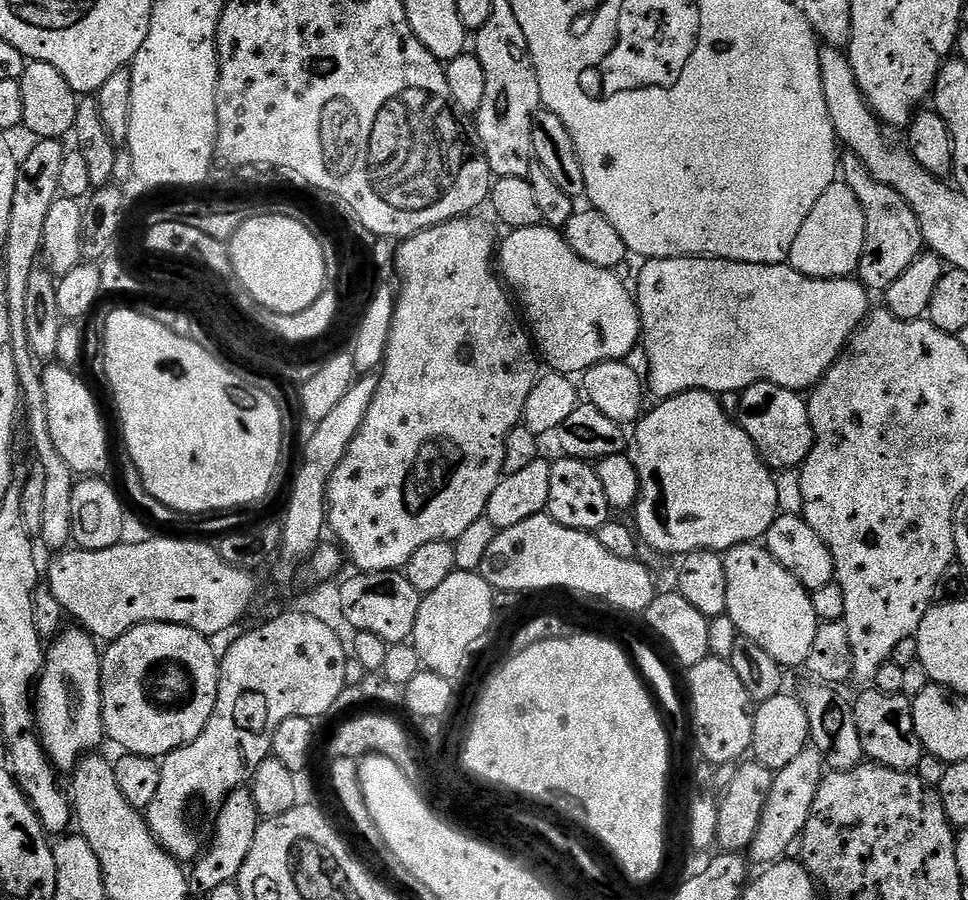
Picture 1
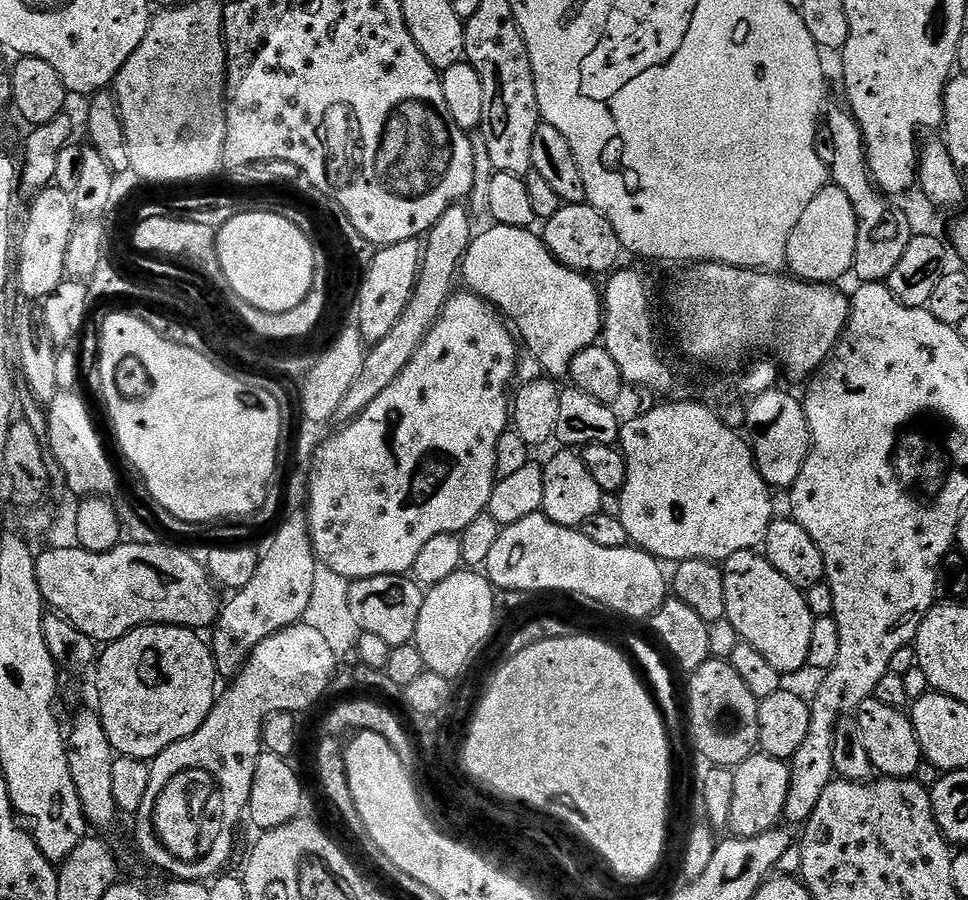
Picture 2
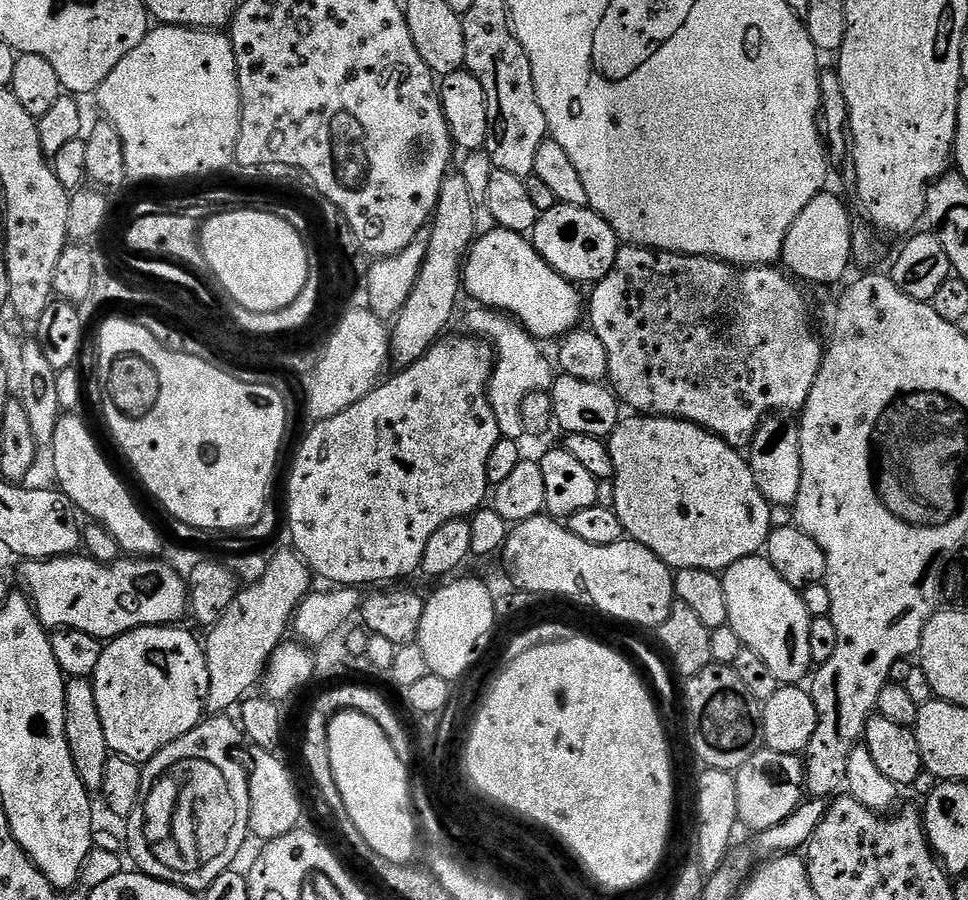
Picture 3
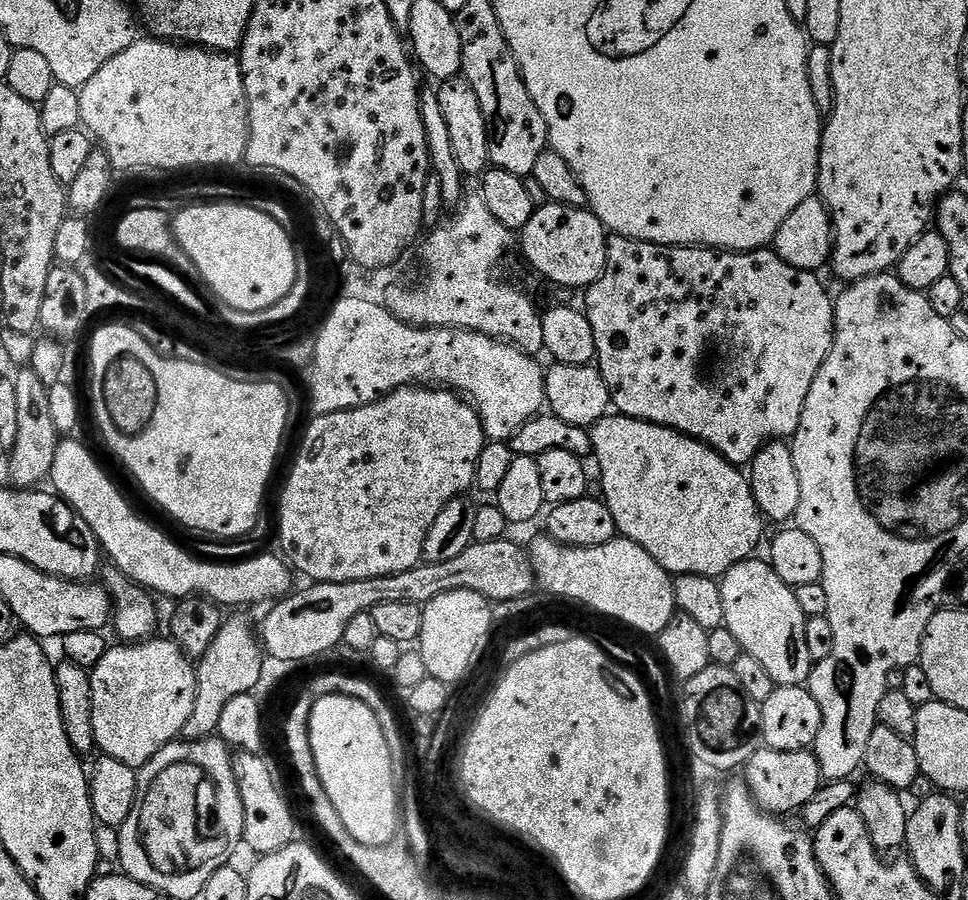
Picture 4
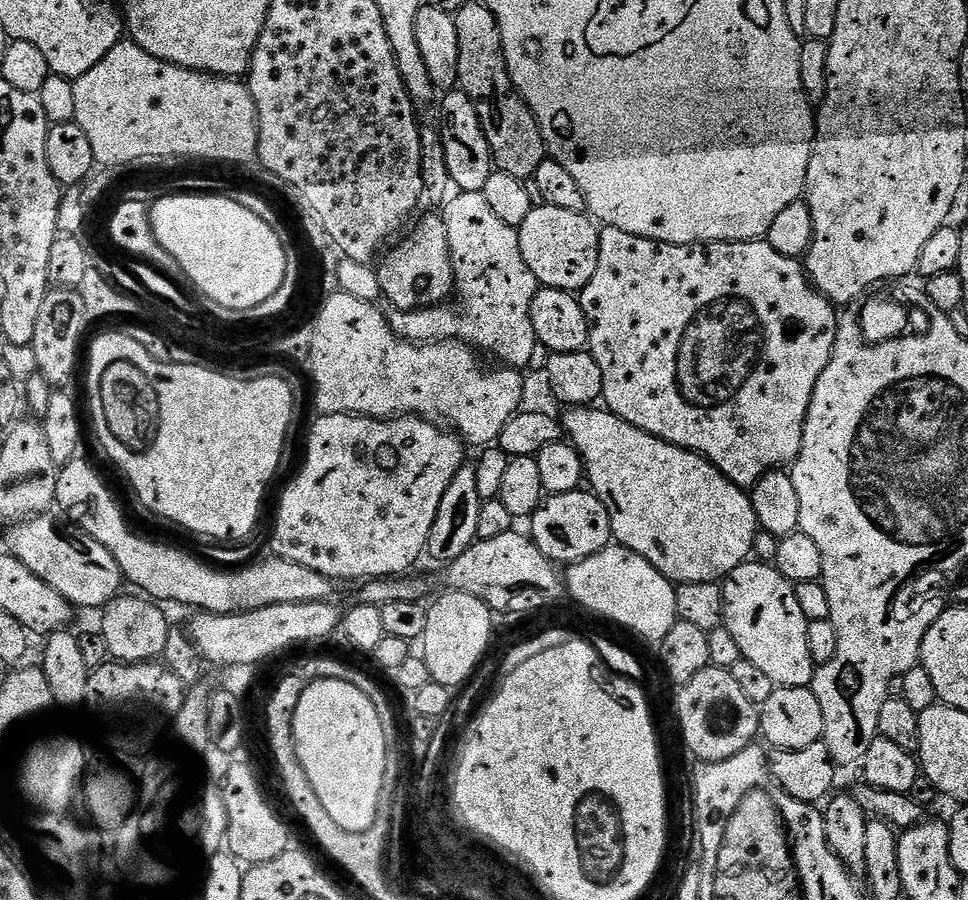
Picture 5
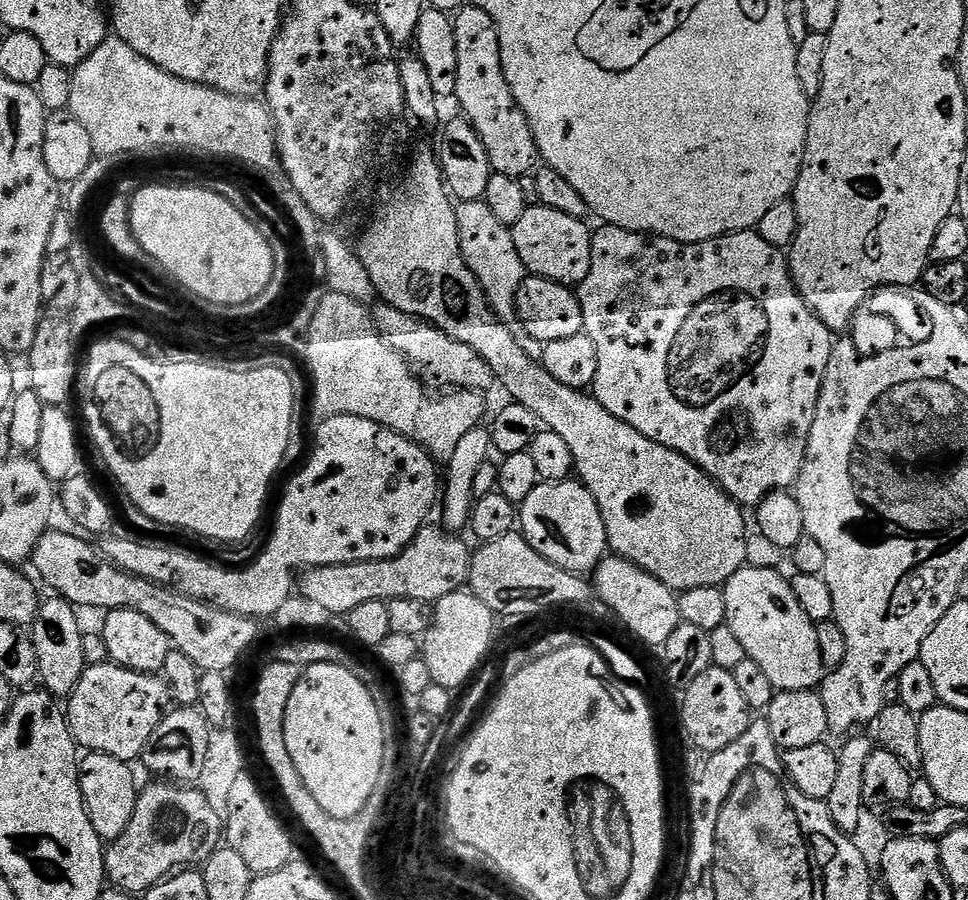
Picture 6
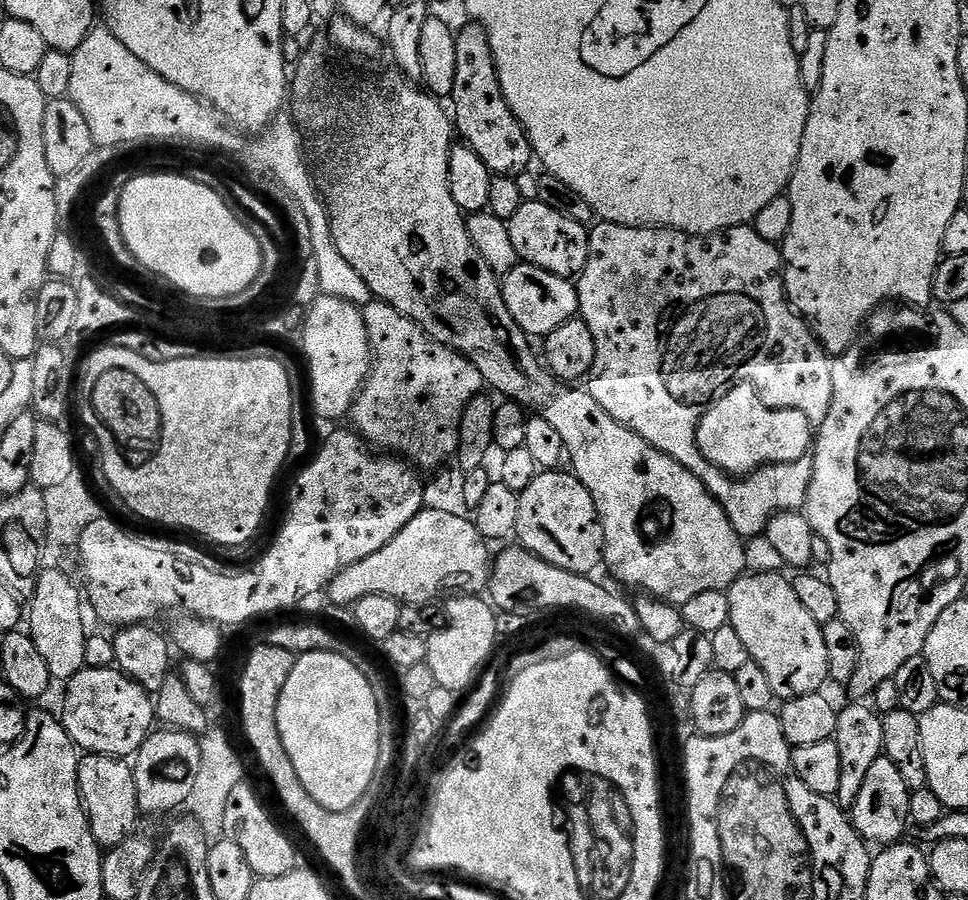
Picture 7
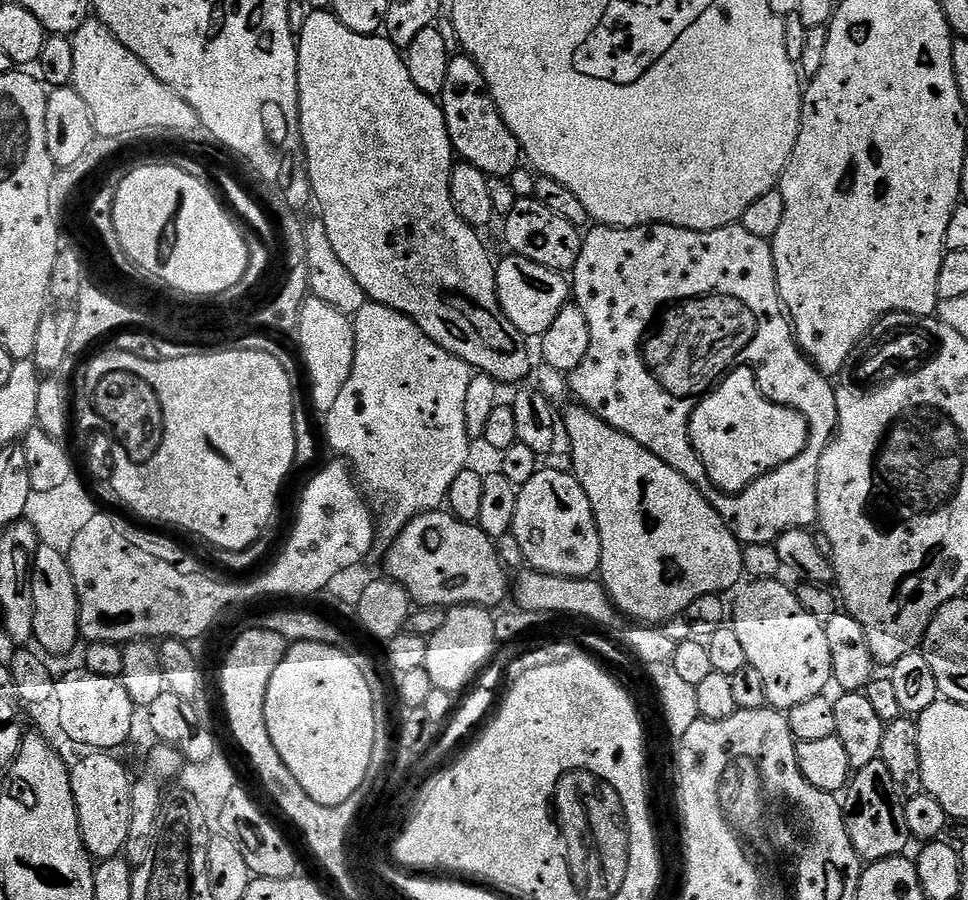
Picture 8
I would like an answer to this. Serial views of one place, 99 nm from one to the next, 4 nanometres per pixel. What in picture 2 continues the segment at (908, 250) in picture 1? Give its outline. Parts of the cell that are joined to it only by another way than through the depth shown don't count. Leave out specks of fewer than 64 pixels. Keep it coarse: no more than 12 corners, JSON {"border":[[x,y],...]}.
{"border":[[843,103],[823,113],[818,158],[846,190],[858,238],[852,272],[878,284],[914,229],[876,187],[860,123]]}

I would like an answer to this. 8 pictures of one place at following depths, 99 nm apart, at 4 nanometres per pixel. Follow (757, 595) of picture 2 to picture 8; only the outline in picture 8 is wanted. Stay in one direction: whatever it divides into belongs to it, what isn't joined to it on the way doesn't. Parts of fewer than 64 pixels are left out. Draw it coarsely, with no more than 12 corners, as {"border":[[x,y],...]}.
{"border":[[753,579],[730,626],[768,704],[833,683],[823,623],[779,579]]}

